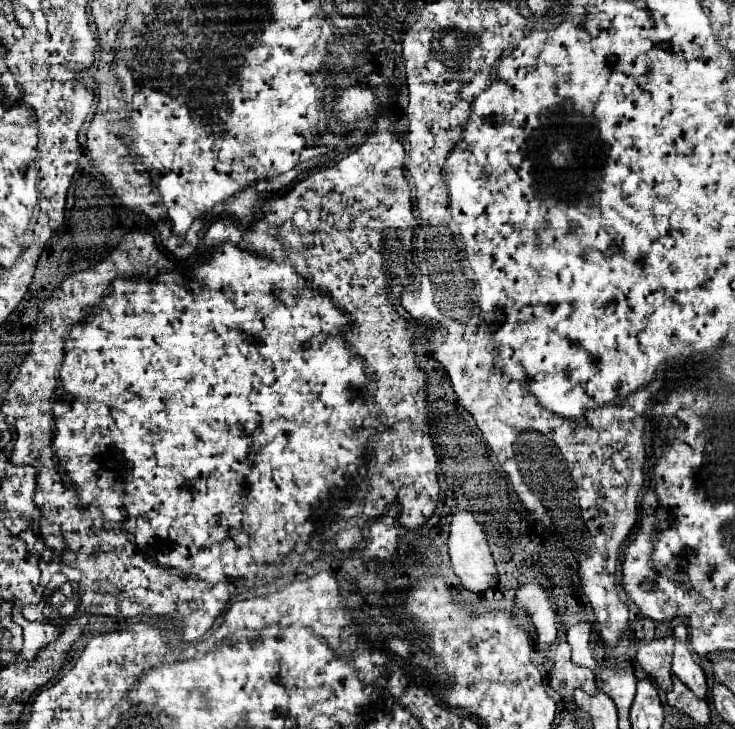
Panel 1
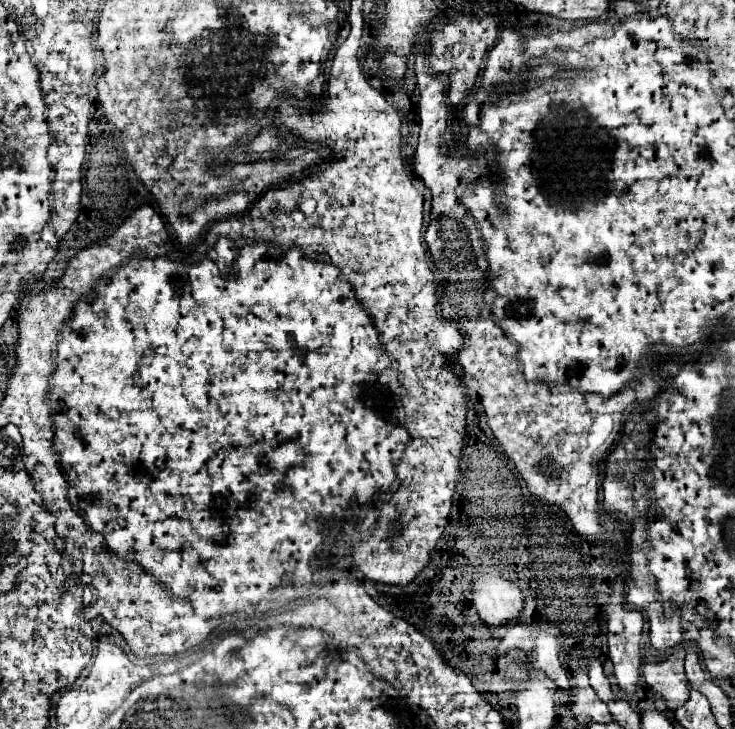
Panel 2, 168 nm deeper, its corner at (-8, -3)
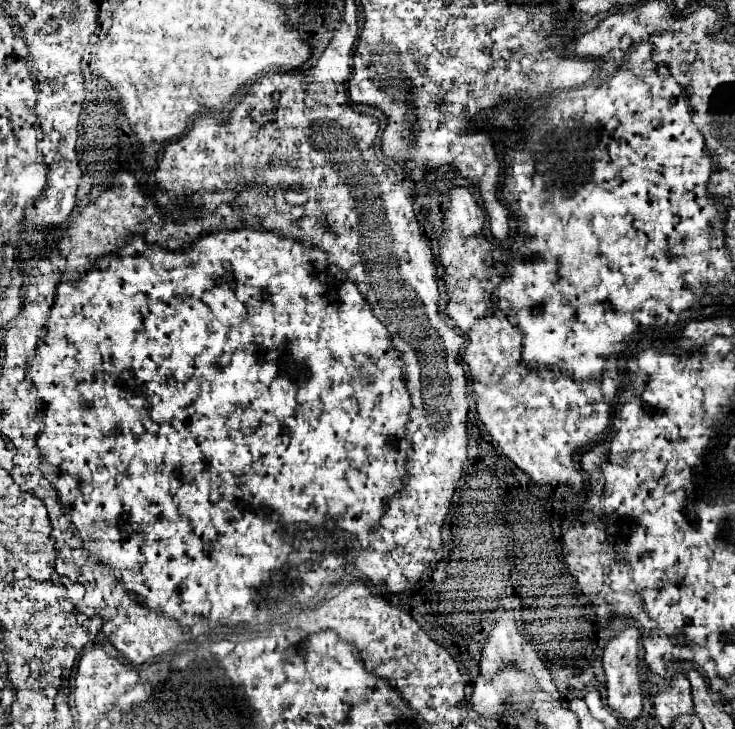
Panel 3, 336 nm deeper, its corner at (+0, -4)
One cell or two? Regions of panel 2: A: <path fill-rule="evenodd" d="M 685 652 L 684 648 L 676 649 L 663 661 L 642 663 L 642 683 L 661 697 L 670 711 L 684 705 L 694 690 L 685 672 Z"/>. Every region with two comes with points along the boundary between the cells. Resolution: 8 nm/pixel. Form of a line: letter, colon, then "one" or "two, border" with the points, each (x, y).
A: one

